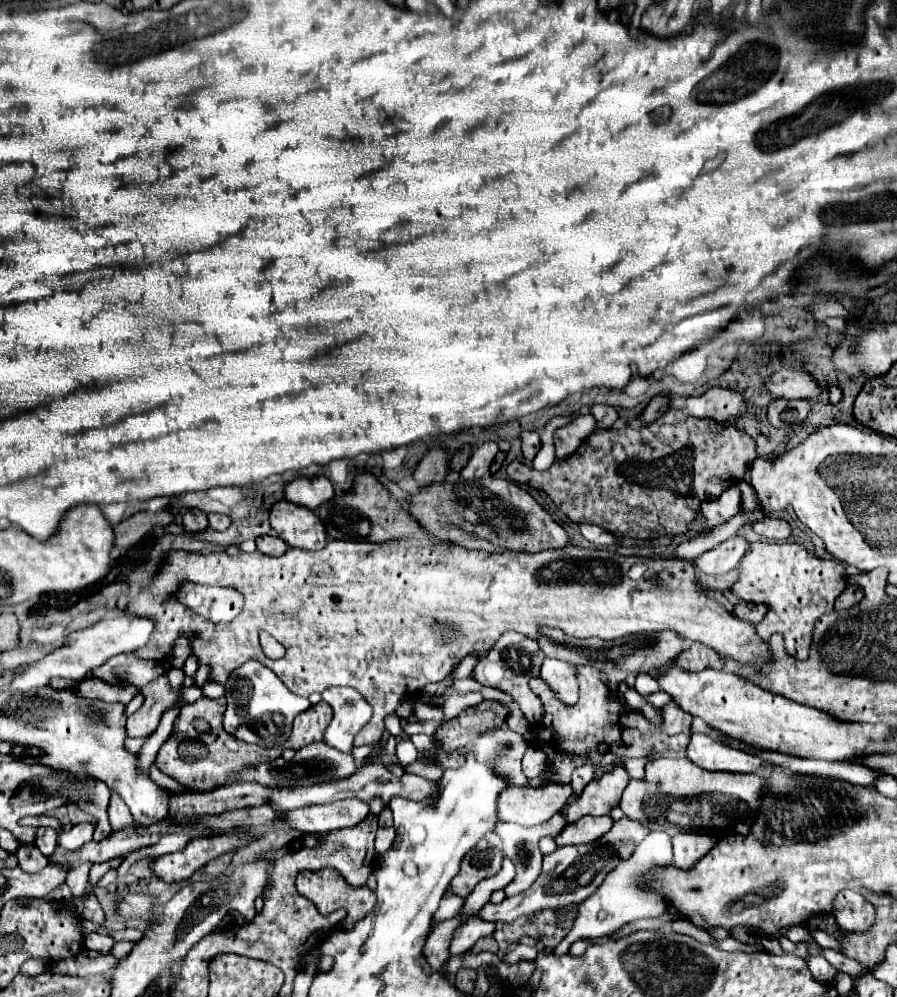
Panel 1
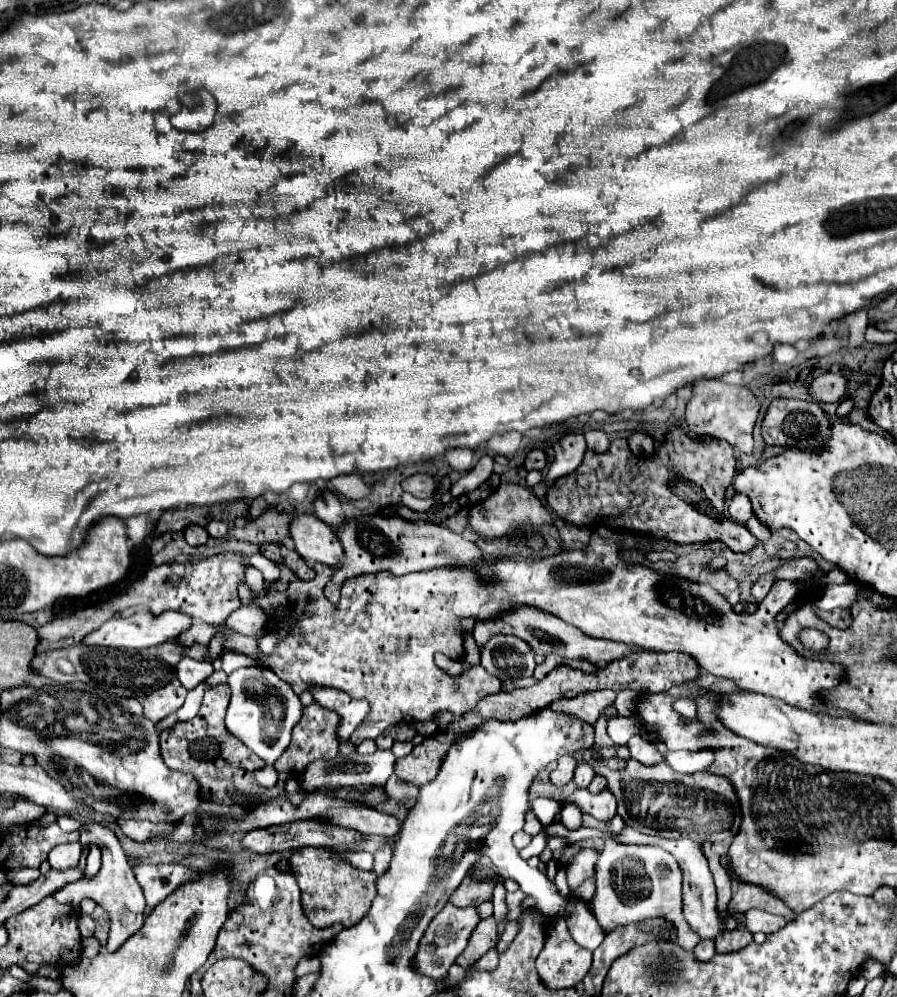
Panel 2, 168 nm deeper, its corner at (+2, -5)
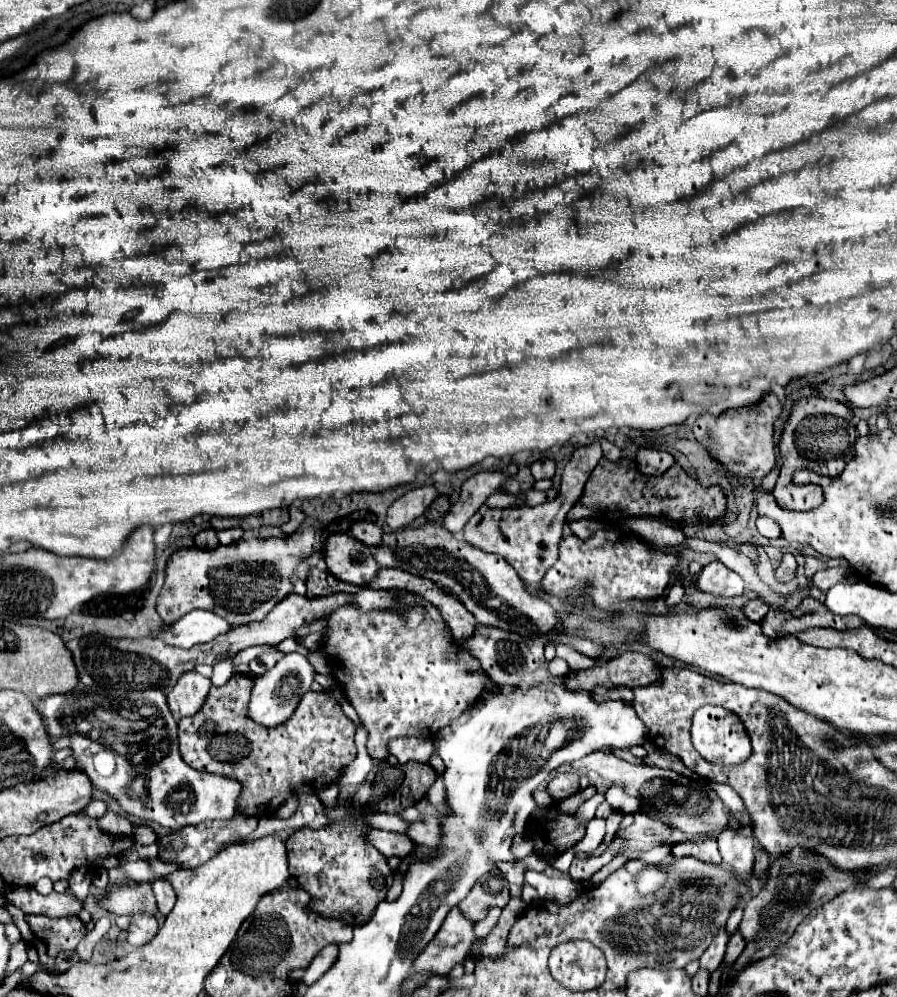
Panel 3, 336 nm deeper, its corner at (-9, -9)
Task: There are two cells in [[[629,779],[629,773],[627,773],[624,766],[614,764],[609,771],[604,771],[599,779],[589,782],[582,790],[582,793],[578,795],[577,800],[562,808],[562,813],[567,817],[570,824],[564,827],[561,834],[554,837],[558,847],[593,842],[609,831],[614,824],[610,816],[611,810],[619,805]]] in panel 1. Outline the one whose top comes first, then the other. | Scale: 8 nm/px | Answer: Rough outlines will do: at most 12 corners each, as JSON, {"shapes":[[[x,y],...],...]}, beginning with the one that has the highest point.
{"shapes":[[[612,765],[562,808],[569,823],[587,815],[610,815],[629,779]],[[610,815],[581,817],[554,837],[558,847],[597,840]]]}

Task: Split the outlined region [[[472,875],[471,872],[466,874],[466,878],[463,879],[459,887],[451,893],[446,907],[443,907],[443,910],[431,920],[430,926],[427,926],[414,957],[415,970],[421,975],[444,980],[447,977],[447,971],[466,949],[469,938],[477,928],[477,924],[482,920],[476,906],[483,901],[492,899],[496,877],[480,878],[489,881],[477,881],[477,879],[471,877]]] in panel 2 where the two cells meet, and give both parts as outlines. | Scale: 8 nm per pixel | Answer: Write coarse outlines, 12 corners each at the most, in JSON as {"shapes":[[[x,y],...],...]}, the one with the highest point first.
{"shapes":[[[466,874],[449,902],[478,906],[492,899],[496,877],[477,881]],[[447,902],[414,957],[421,975],[444,980],[482,917]]]}

